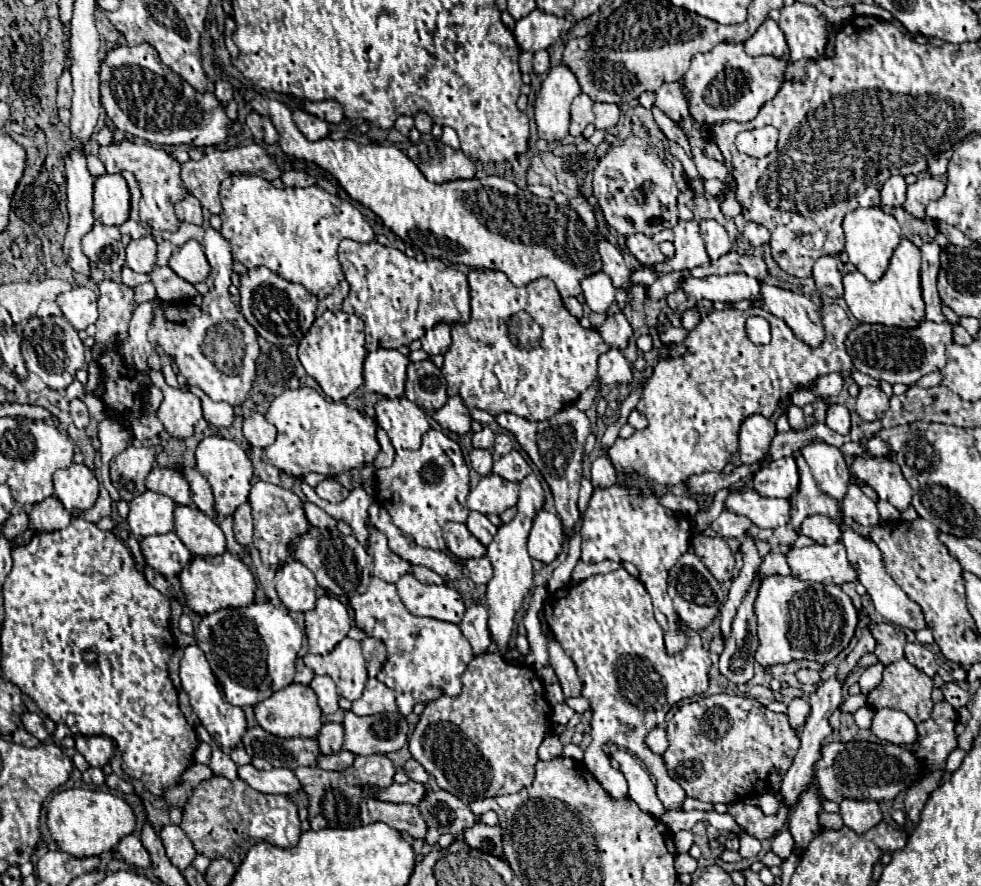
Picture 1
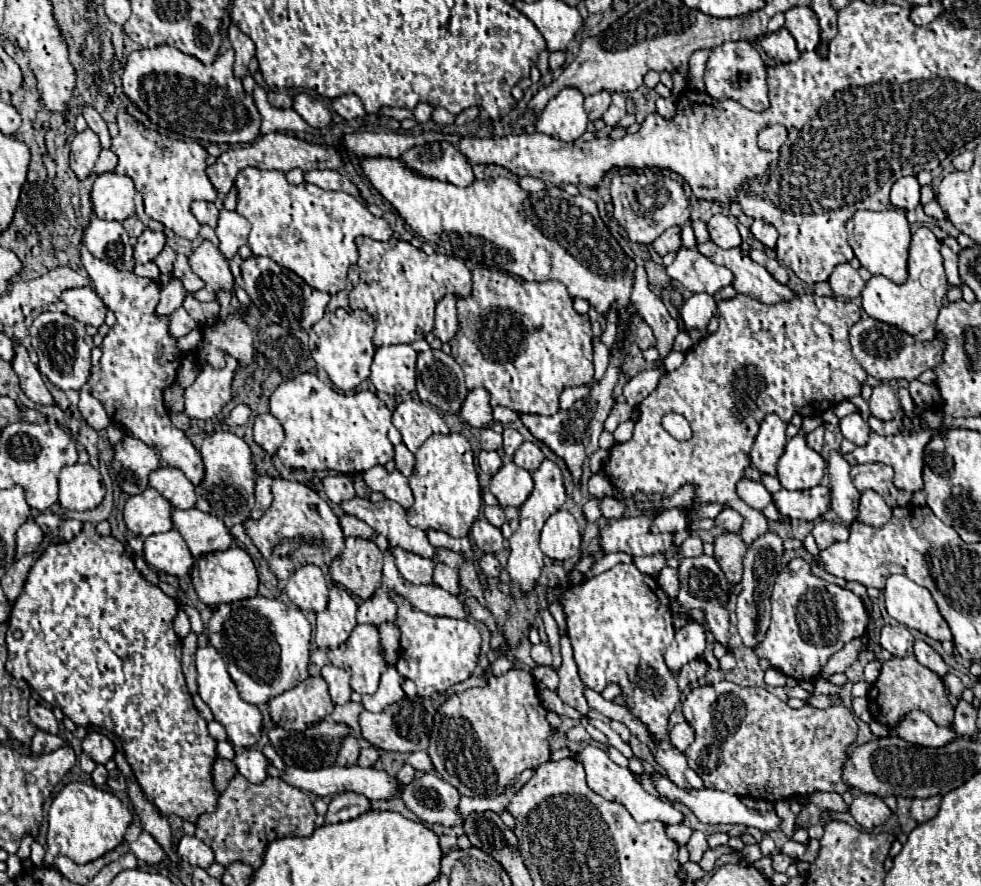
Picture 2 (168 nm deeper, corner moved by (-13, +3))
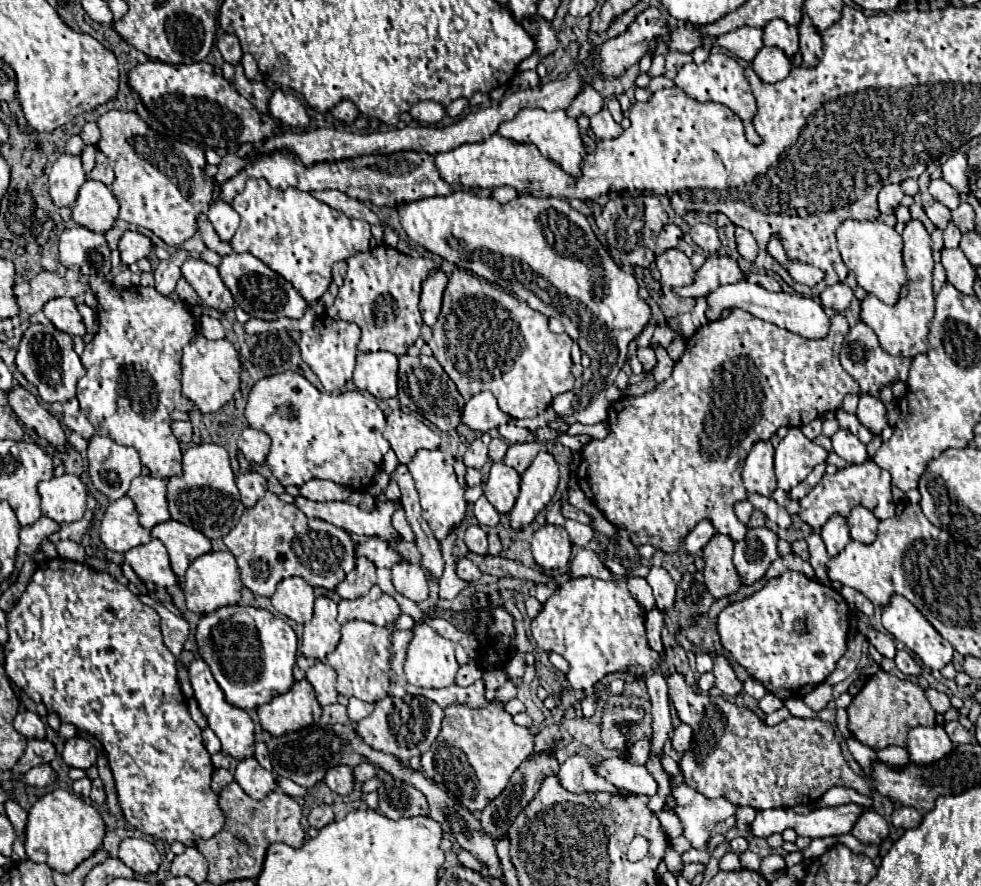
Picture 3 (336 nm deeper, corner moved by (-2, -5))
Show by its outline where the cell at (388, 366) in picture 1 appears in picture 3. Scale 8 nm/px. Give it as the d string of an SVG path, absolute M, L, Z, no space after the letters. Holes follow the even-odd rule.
M388 351L358 353L354 369L354 385L372 393L376 399L398 395L398 357Z

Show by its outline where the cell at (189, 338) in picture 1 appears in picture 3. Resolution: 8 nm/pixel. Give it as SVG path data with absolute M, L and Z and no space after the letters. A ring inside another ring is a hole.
M216 201L210 205L208 219L214 225L214 231L218 233L220 241L230 241L238 229L238 225L240 225L238 213L224 201Z

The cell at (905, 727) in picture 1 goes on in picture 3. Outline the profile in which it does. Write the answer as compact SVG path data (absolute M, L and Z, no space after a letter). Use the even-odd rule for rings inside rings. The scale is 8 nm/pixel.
M912 727L906 739L906 751L914 763L926 765L930 761L942 759L946 753L950 753L952 741L948 739L944 727Z

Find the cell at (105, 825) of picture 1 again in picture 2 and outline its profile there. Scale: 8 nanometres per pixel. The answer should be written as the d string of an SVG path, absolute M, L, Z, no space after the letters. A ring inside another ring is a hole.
M73 781L67 783L51 801L47 821L47 855L43 865L51 865L57 855L65 855L75 863L89 863L107 851L113 851L123 841L125 829L131 823L131 811L113 793L95 785Z

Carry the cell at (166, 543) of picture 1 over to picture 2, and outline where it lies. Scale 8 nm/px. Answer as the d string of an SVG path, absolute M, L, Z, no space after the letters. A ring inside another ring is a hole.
M175 529L147 537L143 543L143 553L145 553L145 561L153 569L175 577L187 575L195 561L185 539Z

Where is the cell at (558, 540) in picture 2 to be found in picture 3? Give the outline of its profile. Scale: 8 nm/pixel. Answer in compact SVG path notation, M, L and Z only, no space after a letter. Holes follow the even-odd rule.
M542 525L536 529L532 537L532 555L546 571L566 569L572 555L572 543L566 529L560 525Z

